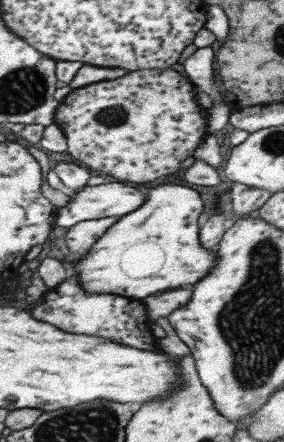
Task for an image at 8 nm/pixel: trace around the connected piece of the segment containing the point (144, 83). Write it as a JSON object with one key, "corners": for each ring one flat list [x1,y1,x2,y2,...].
{"corners":[[170,67,163,69,149,68,135,70,112,80,103,80,102,82,91,83,83,87,72,89,59,101,59,105,57,109,55,109,53,121,66,138,66,151,69,156,73,157,73,159,77,159,77,161,81,161,81,163,85,163,85,165,89,165,89,167,95,169,95,171,107,173,108,176,114,177,121,183,151,183,164,175,173,175,179,171,183,160,193,156,193,149,208,135,207,124,205,124,207,123,207,109,199,106,199,104,195,102,193,84,191,84,190,80,185,75,181,75,181,73,172,70]]}

